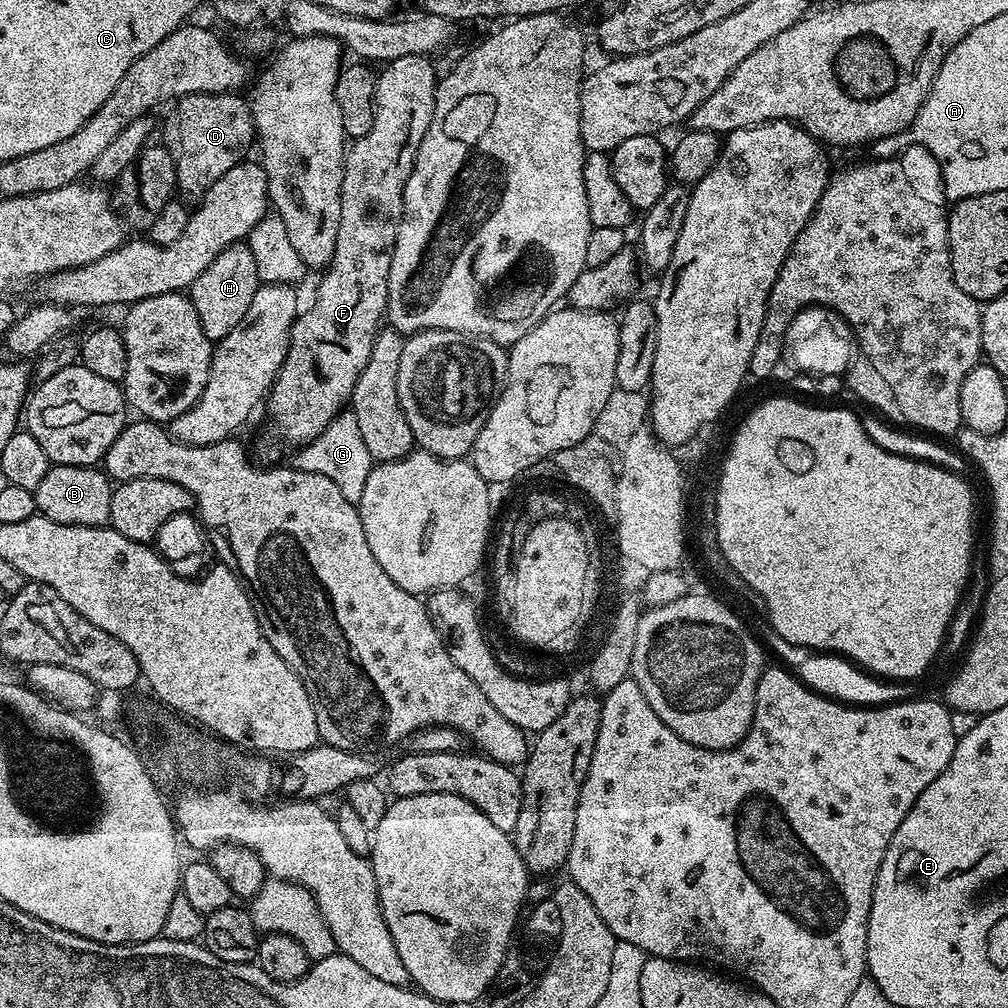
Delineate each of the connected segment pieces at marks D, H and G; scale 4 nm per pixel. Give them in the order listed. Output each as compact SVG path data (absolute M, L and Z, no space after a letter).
M195 92L189 96L179 97L175 105L176 116L180 119L180 152L178 151L176 156L176 187L181 193L203 198L210 190L210 186L214 186L214 182L218 182L218 178L222 178L222 174L230 170L230 166L244 163L251 153L248 151L251 148L253 151L256 128L252 124L252 106L245 97L244 100L242 97L243 95L234 92Z
M241 242L232 244L202 274L198 274L190 289L190 299L198 310L198 318L202 322L202 330L210 341L221 340L242 322L246 310L250 310L250 302L254 302L254 294L261 285L258 267L255 265L254 254L249 245Z
M345 410L333 418L326 426L326 430L322 430L318 438L303 445L295 456L295 467L302 469L303 472L317 472L330 478L330 482L334 482L334 486L338 486L338 490L346 494L346 502L359 505L362 489L366 486L366 478L370 478L374 461L370 450L366 450L366 441L363 440L358 427L358 418L352 411Z

